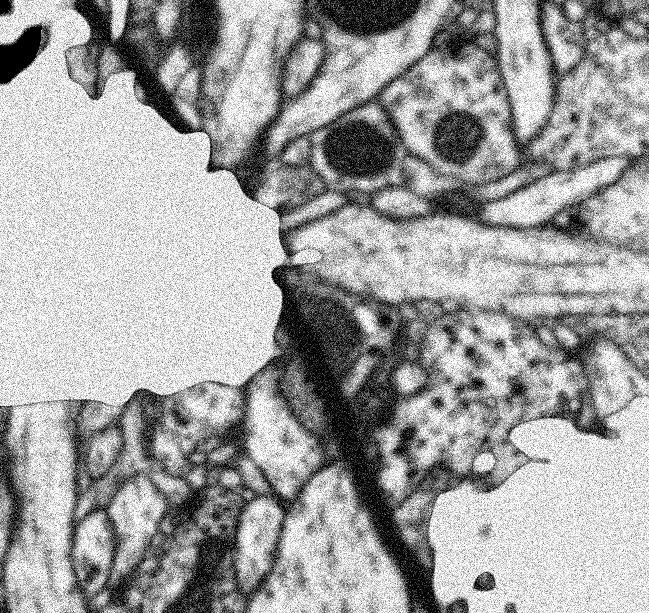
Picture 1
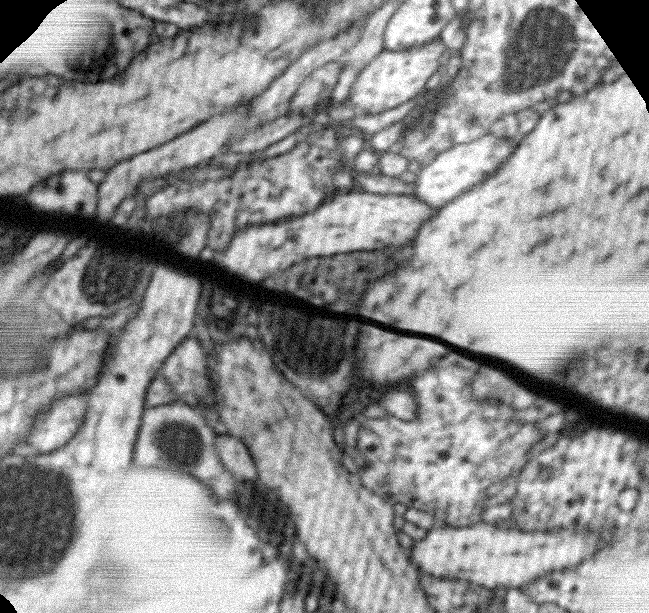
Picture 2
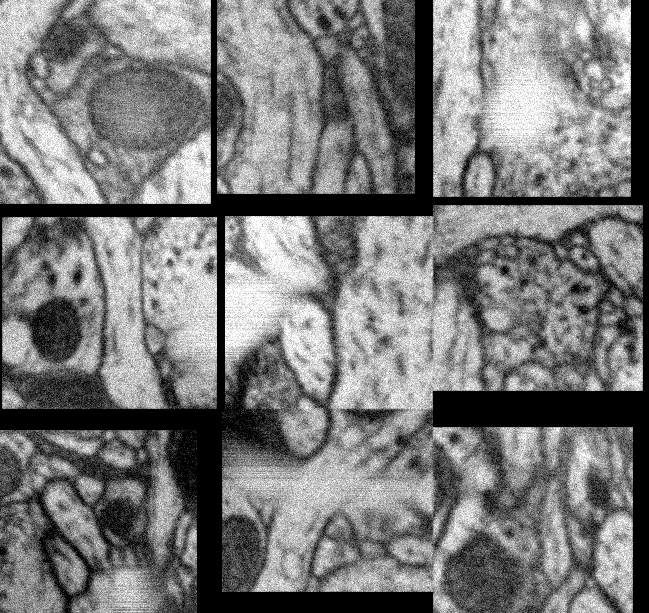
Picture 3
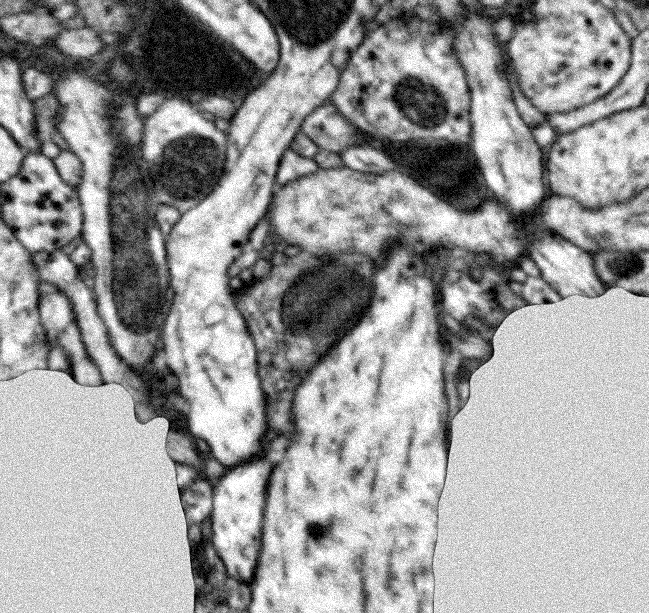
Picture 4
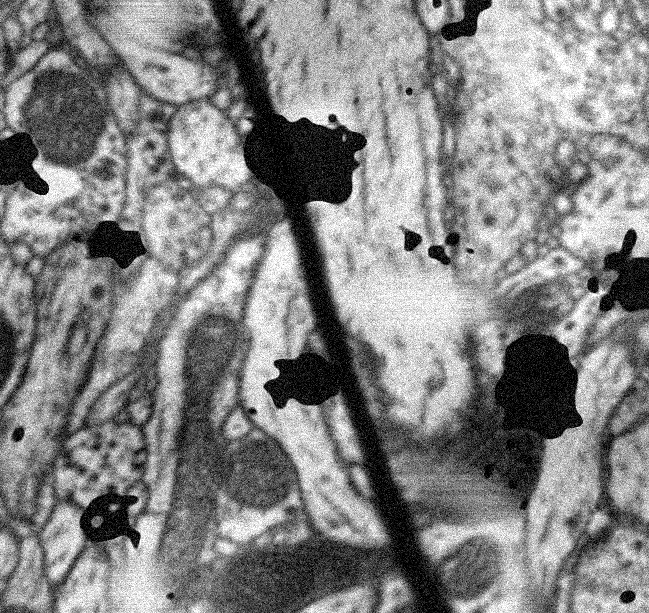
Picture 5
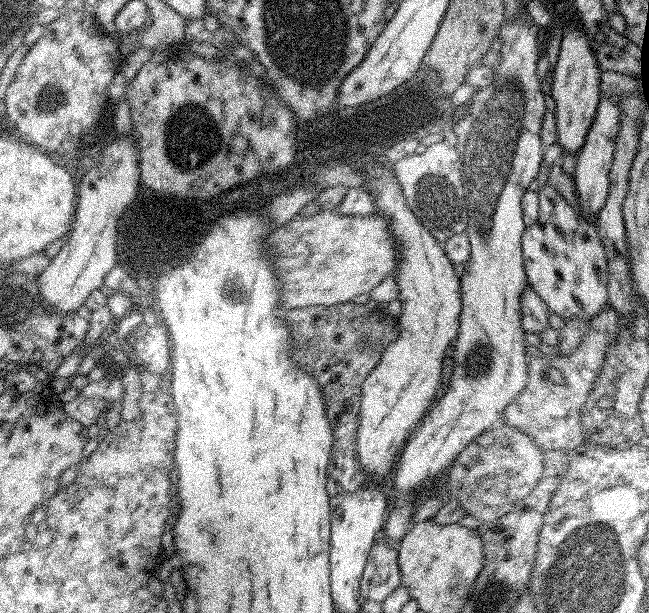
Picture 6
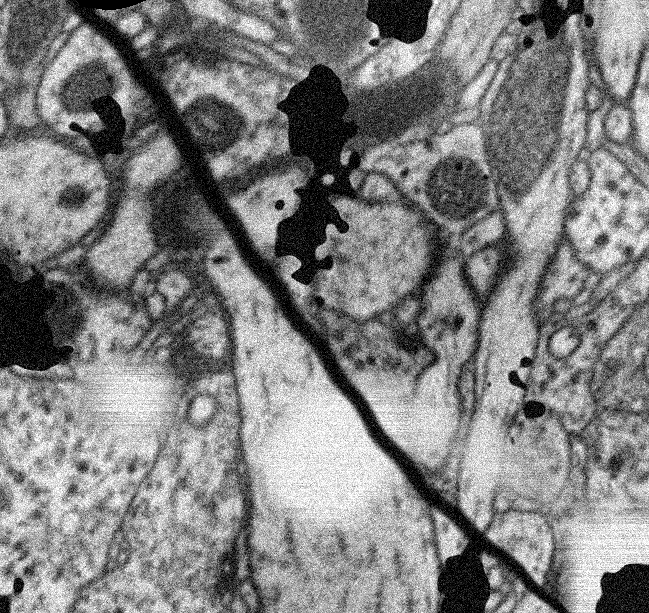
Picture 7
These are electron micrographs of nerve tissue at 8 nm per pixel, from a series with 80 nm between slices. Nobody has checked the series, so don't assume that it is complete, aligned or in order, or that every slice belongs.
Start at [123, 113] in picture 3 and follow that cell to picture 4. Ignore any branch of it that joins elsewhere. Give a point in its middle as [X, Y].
[302, 310]

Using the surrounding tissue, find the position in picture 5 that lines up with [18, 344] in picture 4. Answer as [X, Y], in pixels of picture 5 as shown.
[84, 313]

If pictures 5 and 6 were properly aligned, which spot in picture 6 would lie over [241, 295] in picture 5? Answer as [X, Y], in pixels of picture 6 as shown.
[441, 401]

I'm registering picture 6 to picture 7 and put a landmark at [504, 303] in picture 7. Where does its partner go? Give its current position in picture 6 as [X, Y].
[485, 310]

